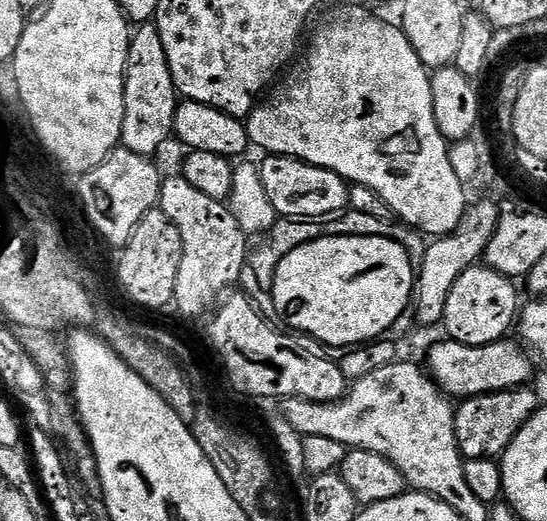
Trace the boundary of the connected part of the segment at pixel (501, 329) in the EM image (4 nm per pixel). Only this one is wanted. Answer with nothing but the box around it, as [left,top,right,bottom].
[441,265,520,347]

